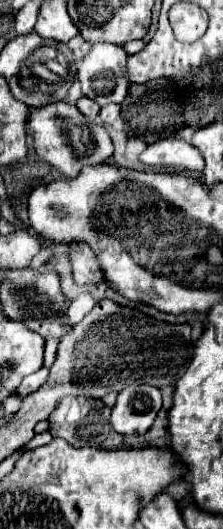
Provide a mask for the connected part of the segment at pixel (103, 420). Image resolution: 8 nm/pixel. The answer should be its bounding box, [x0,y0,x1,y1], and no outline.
[50,396,112,448]

